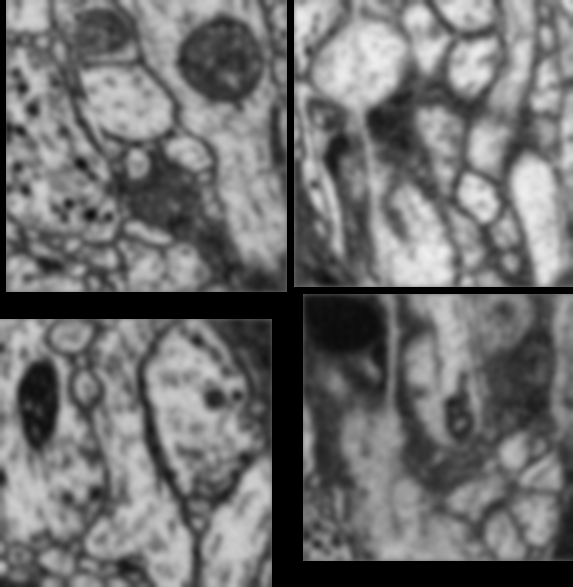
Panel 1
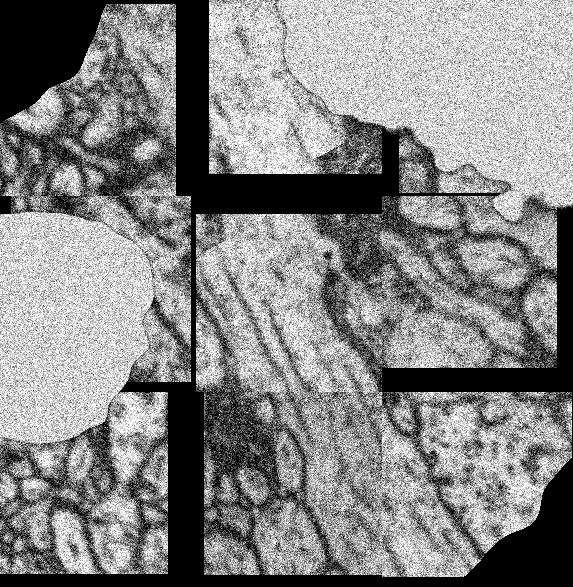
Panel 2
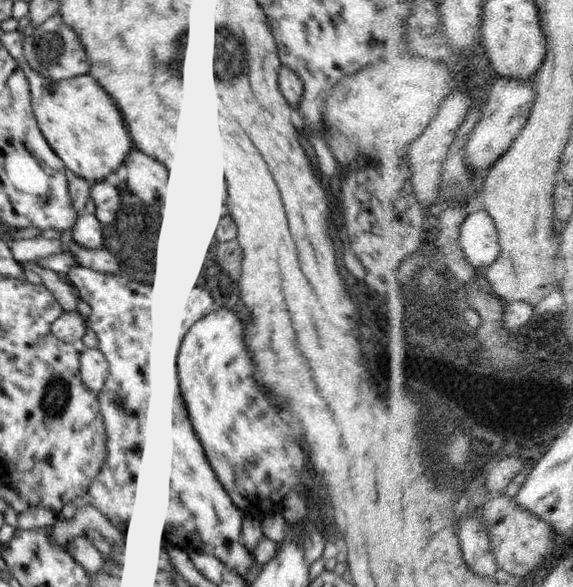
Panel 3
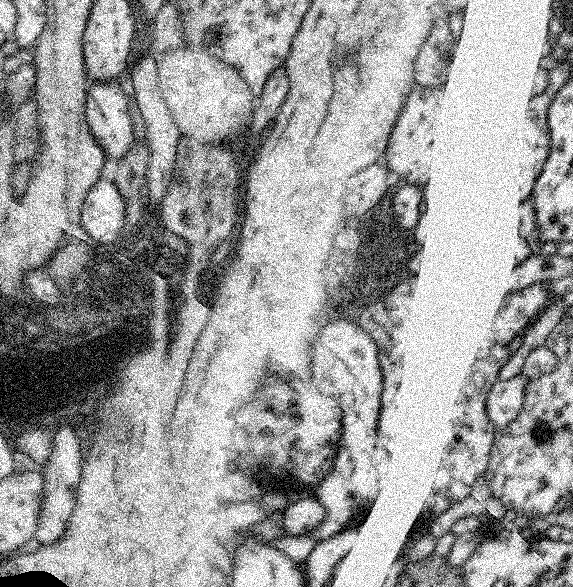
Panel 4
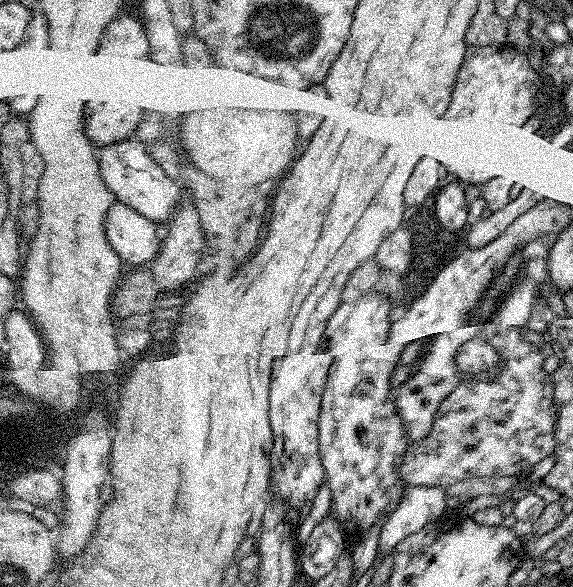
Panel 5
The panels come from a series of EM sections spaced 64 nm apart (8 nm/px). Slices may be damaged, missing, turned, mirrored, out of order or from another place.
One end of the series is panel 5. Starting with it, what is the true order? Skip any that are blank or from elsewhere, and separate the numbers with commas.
5, 2, 4, 3, 1

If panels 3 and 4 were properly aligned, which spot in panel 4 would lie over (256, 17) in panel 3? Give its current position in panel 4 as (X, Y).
(312, 19)

